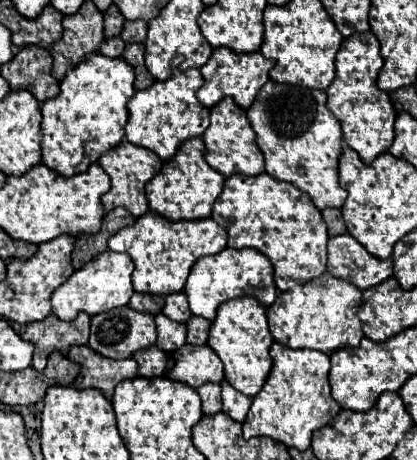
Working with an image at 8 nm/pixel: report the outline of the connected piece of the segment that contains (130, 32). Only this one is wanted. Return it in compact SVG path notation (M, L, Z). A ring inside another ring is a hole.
M125 21L121 37L125 43L143 43L147 35L147 21Z

